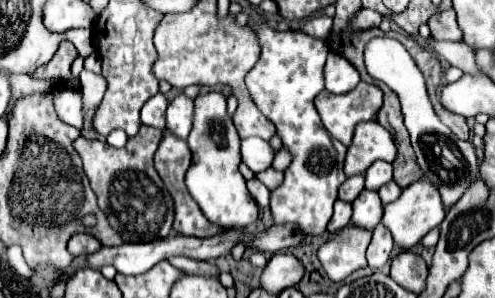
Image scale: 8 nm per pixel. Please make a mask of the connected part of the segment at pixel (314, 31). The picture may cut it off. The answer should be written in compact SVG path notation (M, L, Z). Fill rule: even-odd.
M314 16L314 18L300 22L300 30L304 34L308 34L312 38L320 38L320 40L328 38L330 28L332 28L332 18L328 18L328 16Z

